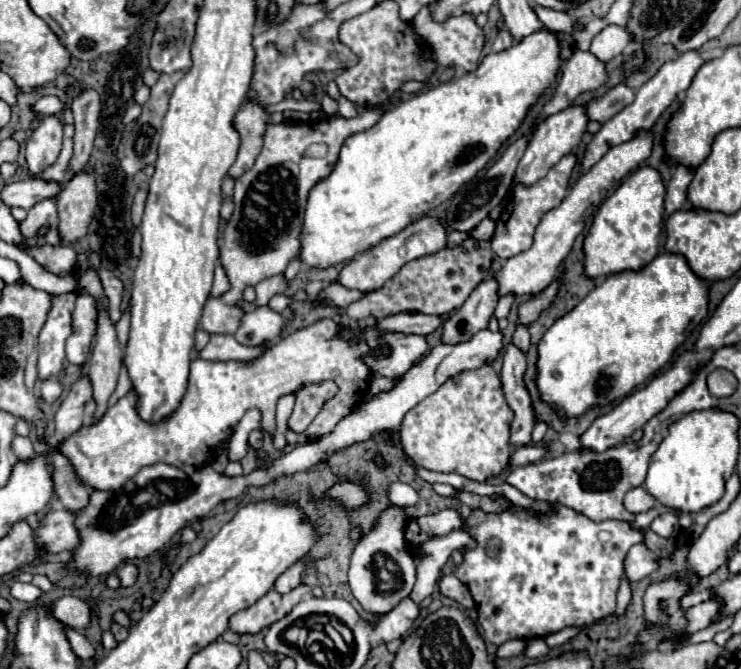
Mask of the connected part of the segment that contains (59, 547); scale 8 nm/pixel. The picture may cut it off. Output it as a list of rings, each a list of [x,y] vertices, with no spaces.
[[[52,510],[44,516],[40,526],[34,530],[36,544],[52,554],[72,550],[80,544],[80,534],[74,524],[76,516],[68,510]]]

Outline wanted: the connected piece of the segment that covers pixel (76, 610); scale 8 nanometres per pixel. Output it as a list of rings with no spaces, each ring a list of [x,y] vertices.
[[[64,596],[60,600],[56,600],[52,604],[54,608],[54,616],[60,618],[64,624],[68,624],[70,628],[86,628],[90,626],[90,618],[92,618],[92,612],[90,612],[90,606],[80,600],[80,598],[74,598],[74,596]]]

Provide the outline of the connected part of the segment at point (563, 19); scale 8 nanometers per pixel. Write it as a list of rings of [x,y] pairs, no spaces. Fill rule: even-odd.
[[[542,6],[536,8],[536,14],[546,24],[546,28],[550,28],[552,32],[566,34],[566,36],[570,36],[574,32],[576,24],[578,24],[576,18],[570,18],[564,12],[554,12],[554,10],[548,10],[548,8],[542,8]]]

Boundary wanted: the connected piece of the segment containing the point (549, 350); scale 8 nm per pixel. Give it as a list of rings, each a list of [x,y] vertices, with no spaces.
[[[662,252],[658,254],[652,262],[648,262],[642,270],[624,270],[624,272],[618,272],[618,274],[610,274],[606,280],[598,282],[598,286],[572,310],[568,312],[568,316],[562,316],[560,320],[556,320],[556,324],[552,324],[552,328],[542,336],[540,344],[538,344],[538,388],[540,388],[540,394],[542,394],[542,400],[550,402],[558,412],[560,416],[580,416],[584,412],[588,412],[592,406],[608,406],[608,404],[614,404],[616,400],[628,396],[636,384],[642,384],[646,382],[646,378],[650,378],[652,374],[656,374],[662,366],[666,366],[674,352],[684,344],[686,336],[686,328],[690,324],[690,320],[702,310],[702,308],[708,308],[708,292],[700,292],[704,288],[704,280],[700,280],[700,276],[696,276],[686,258],[682,254],[670,254],[670,252]]]

